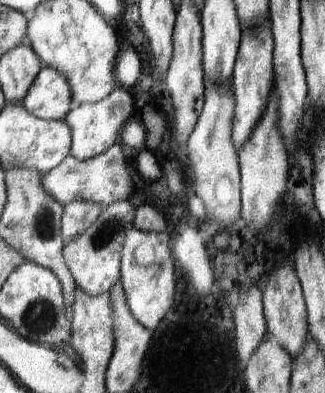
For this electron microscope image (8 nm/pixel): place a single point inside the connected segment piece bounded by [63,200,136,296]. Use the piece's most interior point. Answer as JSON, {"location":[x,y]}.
{"location":[94,257]}

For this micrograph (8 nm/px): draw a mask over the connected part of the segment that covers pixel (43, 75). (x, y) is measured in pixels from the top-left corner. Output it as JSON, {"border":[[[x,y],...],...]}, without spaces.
{"border":[[[43,66],[22,104],[38,118],[64,121],[70,112],[70,86],[51,66]]]}

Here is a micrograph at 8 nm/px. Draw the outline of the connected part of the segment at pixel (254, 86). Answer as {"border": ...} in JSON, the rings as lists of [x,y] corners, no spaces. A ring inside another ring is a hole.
{"border":[[[269,16],[268,21],[266,21],[263,25],[260,25],[259,27],[254,27],[253,29],[244,29],[243,34],[241,35],[241,41],[238,47],[237,57],[235,60],[235,65],[233,66],[232,71],[232,80],[231,80],[231,87],[233,88],[233,95],[235,98],[235,115],[233,118],[233,129],[231,132],[232,135],[232,142],[234,143],[234,146],[237,148],[237,151],[243,147],[244,142],[247,141],[247,138],[253,133],[253,128],[261,121],[261,114],[265,113],[266,103],[269,101],[269,94],[272,90],[272,80],[273,80],[273,34],[269,25]]]}

